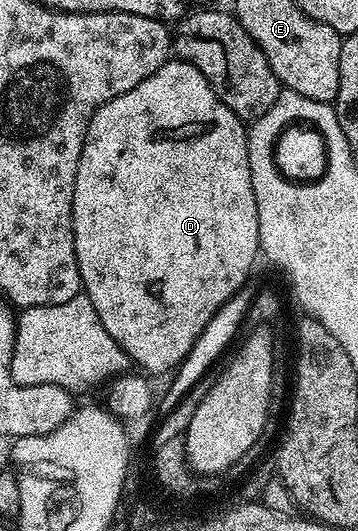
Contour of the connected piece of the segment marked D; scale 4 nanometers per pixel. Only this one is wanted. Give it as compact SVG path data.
M175 57L161 65L153 77L145 77L137 89L129 89L129 93L121 93L121 97L113 97L101 109L93 113L87 126L85 145L81 149L81 161L77 165L77 181L73 185L73 233L77 249L77 265L82 290L93 301L93 309L97 309L97 317L101 317L101 325L105 325L105 333L121 345L132 364L135 363L144 372L174 372L183 359L193 349L194 342L200 337L214 314L248 280L252 278L251 266L255 258L260 258L259 222L257 221L257 201L253 197L253 181L249 173L249 153L247 152L247 127L244 120L238 119L233 111L223 104L217 93L209 85L209 81L192 63L185 63Z

